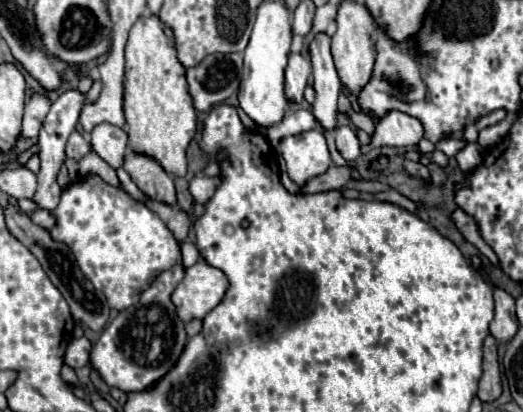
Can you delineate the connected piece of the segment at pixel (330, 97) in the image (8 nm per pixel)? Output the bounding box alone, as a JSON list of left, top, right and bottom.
[309,33,341,131]

